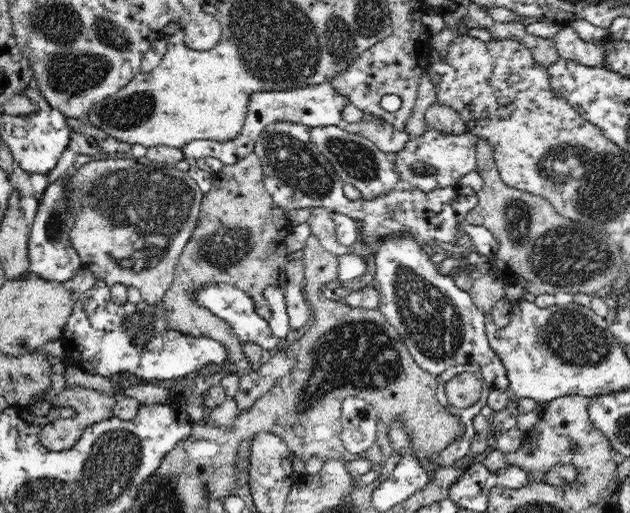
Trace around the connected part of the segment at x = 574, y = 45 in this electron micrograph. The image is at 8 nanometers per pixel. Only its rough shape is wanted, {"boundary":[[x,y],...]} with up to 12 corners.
{"boundary":[[570,25],[553,41],[561,58],[603,65],[605,39],[585,42]]}

